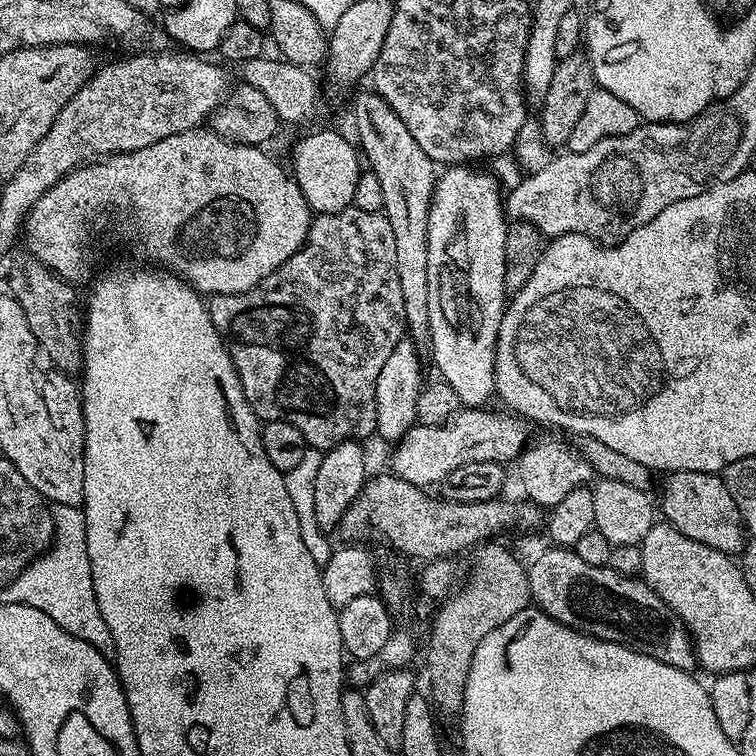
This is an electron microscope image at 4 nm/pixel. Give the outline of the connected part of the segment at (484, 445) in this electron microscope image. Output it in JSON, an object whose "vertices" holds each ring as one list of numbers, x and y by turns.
{"vertices":[[461,407,451,419,438,426,417,423,399,440,392,452,391,471,411,484,429,486,444,482,451,471,467,463,490,462,507,465,520,459,530,443,529,421,507,411]]}

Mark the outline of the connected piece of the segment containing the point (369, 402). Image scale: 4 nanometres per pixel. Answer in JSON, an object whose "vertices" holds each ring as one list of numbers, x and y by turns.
{"vertices":[[349,206,339,213,326,212,317,215,310,226,306,242,291,258,282,262,278,270,274,270,266,279,258,282,258,286,250,290,229,296,211,297,208,313,214,326,228,343,228,353,242,382,246,402,261,421,290,422,290,426,298,426,298,430,302,430,302,438,306,438,309,448,321,450,333,448,347,440,364,442,368,435,376,432,378,373,386,363,386,358,390,358,390,350,394,350,394,346,398,346,398,342,406,336,402,310,402,285,398,282,398,253,394,250,394,229,390,227,390,222,384,217,383,211,371,212]]}

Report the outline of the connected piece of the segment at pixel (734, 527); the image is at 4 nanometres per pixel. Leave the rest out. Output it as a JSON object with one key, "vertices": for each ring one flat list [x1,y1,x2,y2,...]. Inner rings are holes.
{"vertices":[[670,472,663,477,664,489,660,492,660,500,658,498,658,508,662,513,664,511,663,519,676,527,676,529,682,534,686,534,686,538,694,538,694,542,702,542,702,546,710,546,714,550,719,552,726,552,729,554,739,554,744,549,746,543,746,529,742,518,738,514,738,506,734,502,734,498,730,498,730,490,726,490,726,482,723,475,714,472]]}

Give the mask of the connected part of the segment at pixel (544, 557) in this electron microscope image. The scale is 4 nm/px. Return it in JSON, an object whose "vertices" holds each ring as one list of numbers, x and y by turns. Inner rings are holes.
{"vertices":[[548,546,533,564,527,565,527,570,532,604,550,618,565,624,567,628,572,628,576,632,586,632,590,636,597,636,600,640,625,644,627,648,646,654,666,666,681,668,683,672,692,672,697,667,696,649,684,623,665,606,662,598,658,598,658,594,649,584,645,584,643,579,623,576,610,567,589,566,568,546],[624,616,632,620,632,628,636,632,624,632]]}

